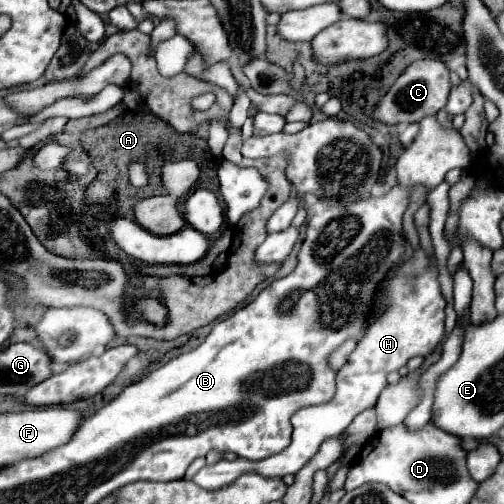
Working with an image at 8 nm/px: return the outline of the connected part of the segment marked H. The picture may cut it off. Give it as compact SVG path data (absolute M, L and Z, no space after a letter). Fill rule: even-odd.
M418 247L418 251L414 251L408 259L402 259L402 263L396 265L388 273L388 277L380 283L370 325L366 325L364 337L358 341L356 349L348 355L346 363L336 373L338 391L334 399L316 407L314 405L302 407L292 415L292 425L294 425L292 443L282 453L276 453L262 461L222 459L216 465L202 467L192 477L192 481L204 489L218 489L220 485L232 483L242 473L252 473L252 471L266 477L284 477L288 473L294 475L316 453L316 449L324 439L344 433L356 415L376 405L380 391L388 385L386 375L390 371L404 367L410 357L428 355L442 341L444 307L446 307L446 299L442 295L442 287L438 281L436 255L434 253L428 255L422 247Z

